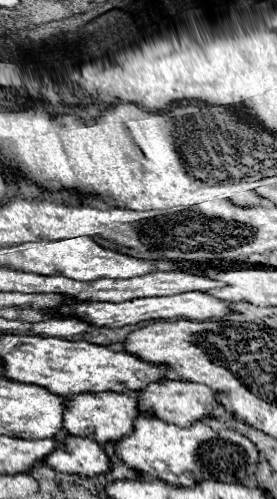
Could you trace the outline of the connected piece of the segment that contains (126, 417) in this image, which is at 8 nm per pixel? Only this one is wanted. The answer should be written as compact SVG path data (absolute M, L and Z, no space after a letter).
M100 392L100 394L72 394L64 398L64 422L62 428L74 436L86 436L100 444L116 442L132 430L134 418L140 416L134 394L116 394L116 392Z

